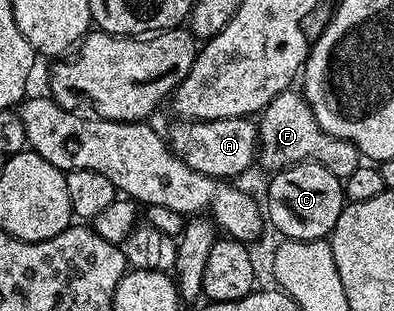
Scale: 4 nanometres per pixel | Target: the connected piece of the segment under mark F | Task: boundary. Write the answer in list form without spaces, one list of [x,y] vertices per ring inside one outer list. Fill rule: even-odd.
[[[287,90],[276,94],[272,102],[262,109],[257,117],[258,125],[258,155],[256,157],[259,165],[270,171],[270,174],[277,174],[283,168],[289,168],[291,164],[319,164],[327,168],[333,176],[345,181],[352,170],[356,170],[359,164],[363,163],[364,157],[358,151],[351,140],[336,138],[328,134],[316,122],[316,114],[308,106],[306,97],[298,90]]]

